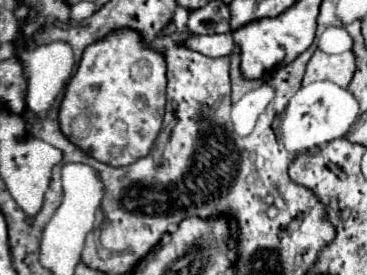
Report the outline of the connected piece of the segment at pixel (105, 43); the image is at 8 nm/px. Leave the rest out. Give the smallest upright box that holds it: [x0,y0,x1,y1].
[59,29,165,167]

